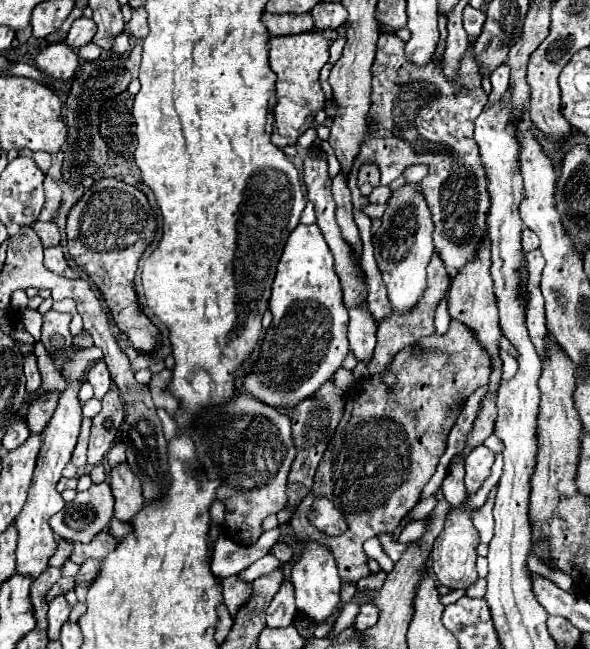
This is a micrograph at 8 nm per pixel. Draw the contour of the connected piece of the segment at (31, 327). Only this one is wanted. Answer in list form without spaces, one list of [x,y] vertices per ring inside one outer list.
[[[25,309],[21,314],[21,322],[25,329],[32,335],[35,342],[41,339],[41,328],[43,324],[43,317],[39,312],[32,312],[37,310]]]

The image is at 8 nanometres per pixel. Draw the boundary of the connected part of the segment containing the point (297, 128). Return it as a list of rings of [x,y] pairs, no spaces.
[[[317,31],[301,35],[273,37],[269,41],[269,65],[277,73],[277,105],[275,105],[275,129],[271,143],[277,147],[295,145],[315,121],[317,111],[325,107],[325,95],[319,83],[319,71],[329,61],[329,39]]]

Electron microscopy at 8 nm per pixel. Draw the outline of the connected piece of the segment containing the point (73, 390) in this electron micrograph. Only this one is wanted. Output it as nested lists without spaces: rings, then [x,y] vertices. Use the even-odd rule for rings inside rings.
[[[91,347],[91,349],[75,351],[75,355],[71,355],[63,363],[63,376],[68,385],[59,397],[57,409],[55,409],[49,425],[41,433],[41,449],[39,449],[39,455],[37,455],[37,465],[35,465],[35,473],[33,473],[33,479],[31,479],[29,497],[27,497],[27,503],[25,503],[23,511],[19,513],[19,517],[15,521],[15,527],[17,527],[17,533],[19,533],[17,573],[21,573],[21,575],[39,577],[49,567],[49,559],[57,549],[57,539],[55,539],[55,533],[49,527],[49,517],[55,515],[65,505],[65,501],[57,493],[55,485],[61,479],[61,471],[71,461],[71,453],[75,449],[77,435],[79,435],[79,429],[81,429],[83,415],[81,415],[78,393],[83,383],[82,371],[85,371],[89,365],[101,361],[101,359],[103,359],[103,351],[99,347]]]

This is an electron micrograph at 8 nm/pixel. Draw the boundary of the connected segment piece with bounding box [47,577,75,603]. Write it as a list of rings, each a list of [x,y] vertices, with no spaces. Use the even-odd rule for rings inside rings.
[[[61,577],[61,581],[57,581],[57,585],[53,585],[53,589],[47,593],[47,603],[51,599],[55,599],[57,595],[65,595],[67,591],[73,591],[75,589],[75,579],[67,579],[67,577]]]

